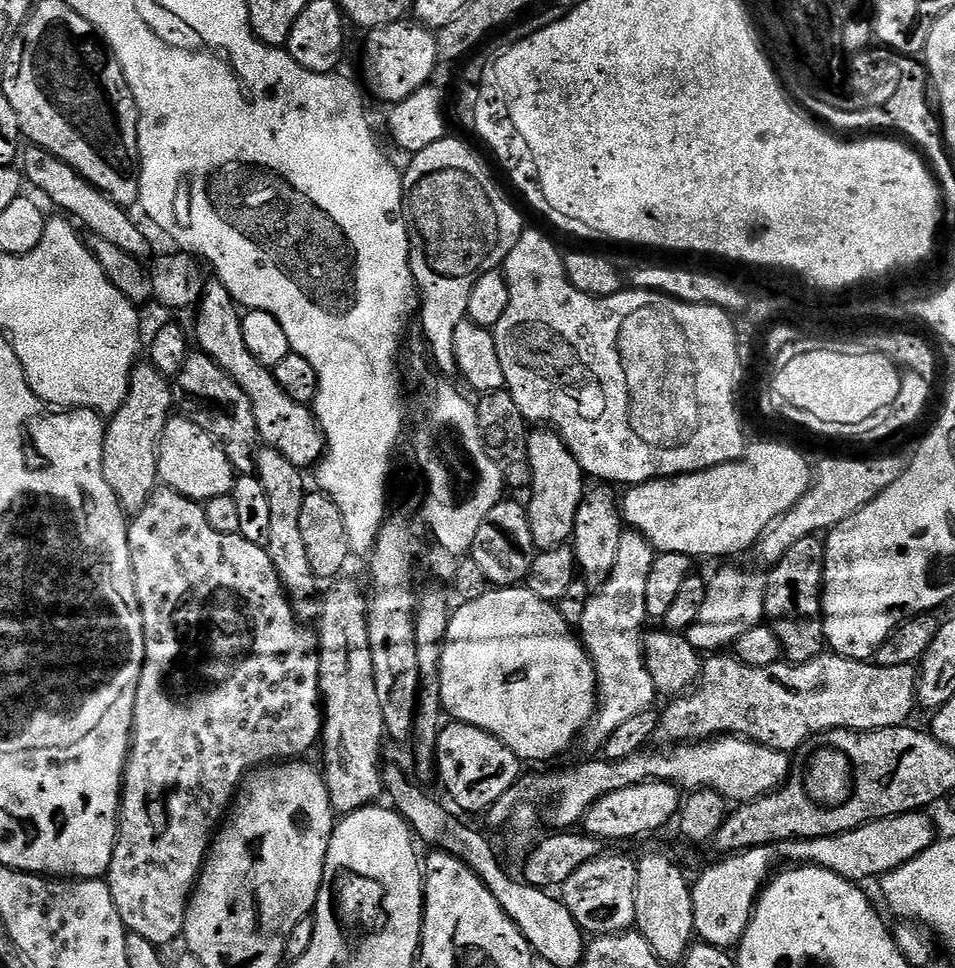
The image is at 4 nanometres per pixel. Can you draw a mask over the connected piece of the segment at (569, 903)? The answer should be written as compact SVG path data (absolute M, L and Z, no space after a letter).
M601 854L586 862L582 870L566 878L562 886L562 899L574 922L578 922L585 933L593 937L615 936L617 932L629 931L636 923L634 886L638 886L638 874L633 857Z

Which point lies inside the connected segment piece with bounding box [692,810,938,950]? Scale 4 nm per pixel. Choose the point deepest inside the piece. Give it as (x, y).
(724, 895)

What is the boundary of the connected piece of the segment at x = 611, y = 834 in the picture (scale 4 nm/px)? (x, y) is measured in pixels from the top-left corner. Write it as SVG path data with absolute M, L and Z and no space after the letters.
M648 780L645 784L626 786L626 790L614 790L606 798L598 798L594 806L584 815L582 828L589 836L601 842L607 840L632 840L635 836L644 836L647 832L656 832L677 819L682 803L681 789L674 784L661 780Z

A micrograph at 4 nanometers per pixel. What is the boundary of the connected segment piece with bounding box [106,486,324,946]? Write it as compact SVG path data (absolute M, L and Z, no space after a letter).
M163 486L157 487L152 496L146 502L146 506L142 506L142 510L135 513L131 517L128 525L128 541L130 542L130 562L134 570L134 586L138 594L138 602L142 610L142 626L144 627L144 641L146 642L146 654L144 655L144 665L142 666L142 678L140 685L136 691L134 698L134 718L132 719L132 730L130 733L130 747L128 750L128 764L125 765L122 773L122 787L120 790L120 822L116 825L116 845L114 846L114 854L112 861L108 867L107 881L110 894L114 898L114 906L118 910L118 914L122 918L124 927L129 932L134 934L142 934L142 938L146 938L146 942L154 942L158 946L164 944L172 944L175 940L179 941L184 934L184 915L188 909L188 898L192 895L192 890L196 886L196 880L200 876L200 869L204 867L204 860L208 857L208 849L212 846L212 841L222 824L222 813L233 803L234 797L238 791L238 785L248 775L250 770L255 770L261 766L267 766L273 762L287 762L303 757L303 752L308 752L312 747L317 747L318 741L322 736L324 726L324 717L322 715L322 701L320 698L320 653L318 651L318 636L315 631L312 632L304 624L299 624L296 621L296 612L293 601L290 599L289 593L279 578L278 570L275 569L274 562L271 561L271 555L267 547L263 544L255 544L239 534L218 534L218 530L214 530L214 526L210 526L210 522L206 522L206 514L204 513L203 503L186 498L182 494L178 494L178 490L166 488Z

